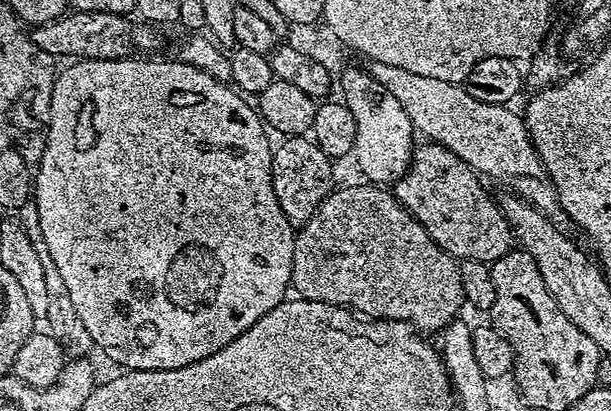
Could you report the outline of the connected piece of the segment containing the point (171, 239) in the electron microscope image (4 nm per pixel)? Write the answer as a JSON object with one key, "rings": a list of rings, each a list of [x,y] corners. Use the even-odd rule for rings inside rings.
{"rings":[[[87,59],[77,60],[64,74],[55,78],[52,87],[52,107],[50,116],[46,122],[46,140],[44,142],[44,153],[40,156],[40,164],[36,170],[34,182],[34,209],[36,205],[35,220],[40,223],[42,239],[50,251],[50,259],[54,259],[54,267],[58,267],[58,275],[62,275],[62,283],[66,283],[66,291],[70,293],[70,300],[74,303],[74,311],[78,311],[86,331],[90,331],[90,339],[97,350],[101,349],[116,365],[124,365],[125,370],[135,371],[138,369],[177,369],[186,367],[190,363],[198,363],[210,355],[214,355],[222,347],[226,347],[242,331],[246,331],[266,311],[270,311],[281,301],[285,300],[292,283],[292,264],[294,263],[294,227],[282,215],[282,207],[278,207],[278,199],[274,195],[274,183],[272,182],[272,151],[273,146],[268,145],[269,134],[266,126],[260,119],[260,114],[255,108],[252,109],[243,101],[235,88],[229,87],[225,82],[216,81],[210,74],[196,69],[194,66],[186,65],[179,59],[173,61],[132,61],[133,59],[117,59],[115,61],[89,61]]]}

